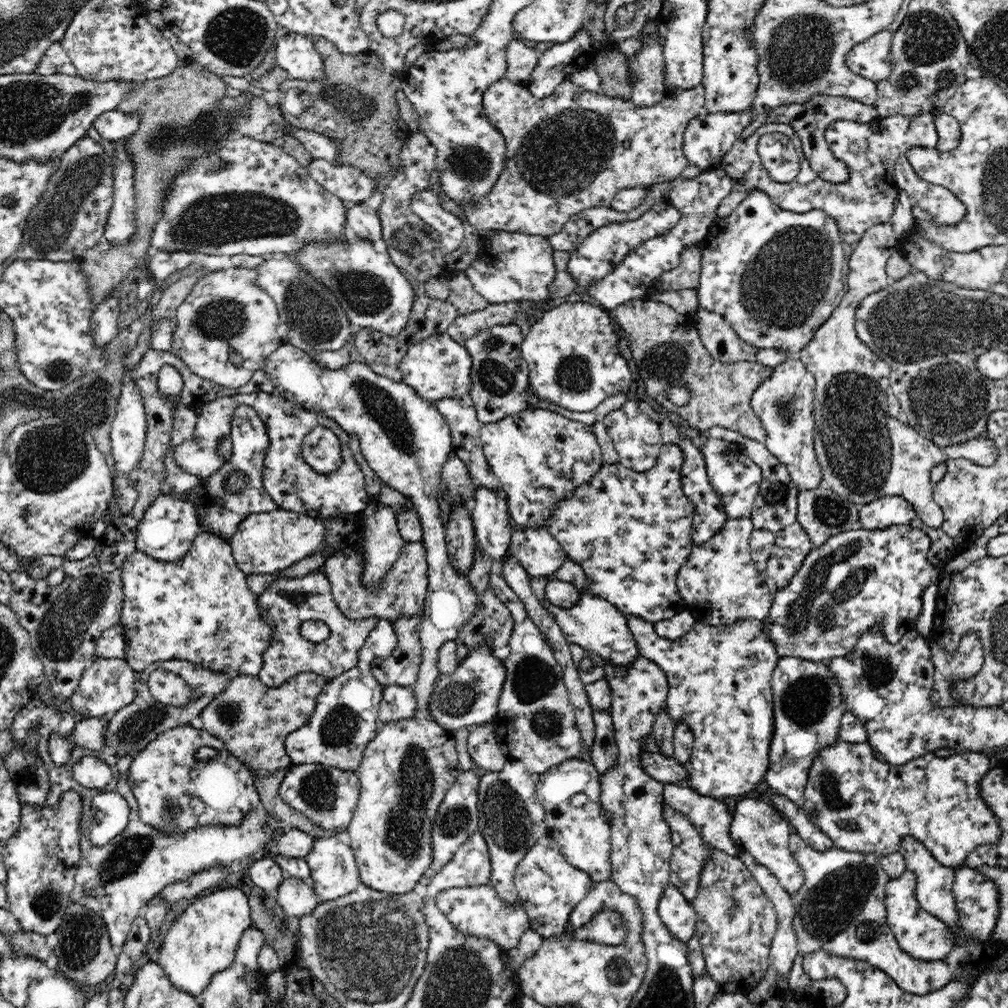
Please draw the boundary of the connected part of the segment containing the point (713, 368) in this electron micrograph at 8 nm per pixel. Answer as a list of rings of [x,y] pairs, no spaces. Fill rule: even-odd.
[[[645,298],[630,300],[620,303],[620,306],[610,310],[614,323],[624,331],[628,340],[628,346],[632,358],[638,367],[638,374],[644,382],[646,394],[656,400],[666,412],[674,412],[682,417],[692,430],[697,432],[709,431],[714,426],[722,426],[727,430],[738,432],[744,438],[750,438],[756,442],[765,442],[767,439],[766,430],[762,427],[760,419],[756,417],[751,407],[751,398],[755,388],[772,374],[772,367],[752,362],[728,362],[718,361],[712,358],[706,351],[698,330],[695,326],[693,314],[684,314],[674,310],[668,304],[652,302]],[[674,385],[686,385],[690,391],[690,400],[684,406],[676,406],[667,399],[667,390]]]

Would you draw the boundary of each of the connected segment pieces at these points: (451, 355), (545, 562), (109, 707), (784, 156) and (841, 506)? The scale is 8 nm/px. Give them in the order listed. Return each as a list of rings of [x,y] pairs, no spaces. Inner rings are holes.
[[[447,333],[432,335],[413,344],[400,364],[402,381],[433,404],[441,398],[460,398],[469,394],[472,388],[469,379],[471,368],[472,357],[468,355],[464,344],[454,341]]]
[[[515,527],[508,554],[519,561],[531,578],[548,576],[560,569],[567,562],[567,554],[546,528]]]
[[[95,656],[82,673],[78,686],[70,697],[74,714],[81,714],[82,717],[109,717],[126,707],[135,699],[135,674],[135,670],[124,659]]]
[[[774,133],[764,140],[760,150],[762,164],[773,181],[787,183],[797,178],[801,164],[796,147],[788,137]]]
[[[825,486],[818,488],[799,489],[797,496],[797,521],[807,532],[813,548],[818,548],[825,543],[832,535],[840,534],[852,529],[860,529],[859,506],[838,496],[836,492],[827,489]]]

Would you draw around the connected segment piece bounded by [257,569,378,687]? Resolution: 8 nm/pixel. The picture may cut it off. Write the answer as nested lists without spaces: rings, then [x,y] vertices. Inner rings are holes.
[[[321,569],[308,572],[304,576],[298,578],[287,578],[282,576],[278,580],[274,580],[262,594],[257,596],[258,607],[260,607],[260,615],[274,627],[274,638],[270,642],[270,646],[264,650],[262,656],[262,666],[259,672],[259,679],[269,687],[280,686],[285,680],[291,676],[296,676],[302,672],[313,672],[318,676],[323,676],[327,681],[336,679],[340,674],[346,672],[350,668],[354,668],[359,659],[358,651],[364,646],[366,637],[378,622],[377,618],[371,617],[368,620],[352,621],[344,616],[338,605],[334,602],[331,593],[331,586],[326,575]],[[321,620],[329,626],[330,636],[324,641],[313,643],[306,640],[300,634],[300,628],[306,621]]]

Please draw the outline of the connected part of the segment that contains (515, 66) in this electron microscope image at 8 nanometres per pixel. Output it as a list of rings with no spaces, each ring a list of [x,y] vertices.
[[[516,37],[507,44],[505,53],[507,69],[504,77],[514,84],[526,84],[539,60],[538,52],[536,52],[534,46]]]

